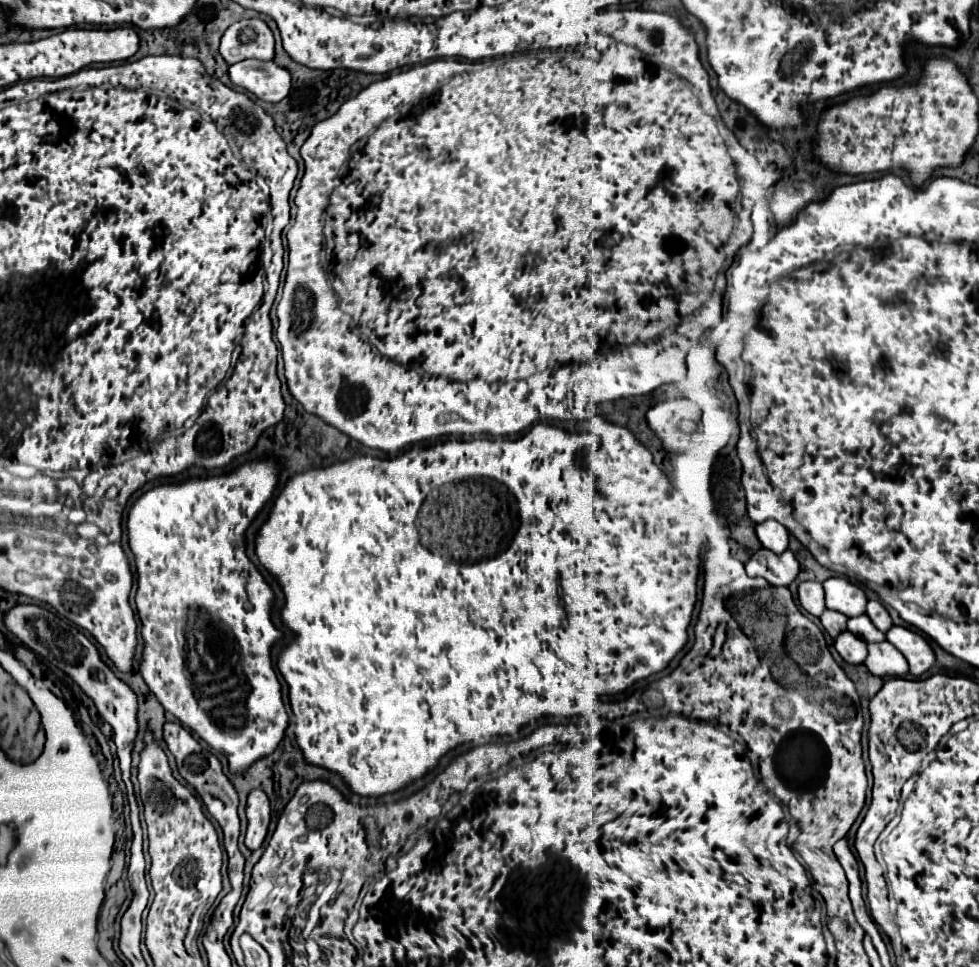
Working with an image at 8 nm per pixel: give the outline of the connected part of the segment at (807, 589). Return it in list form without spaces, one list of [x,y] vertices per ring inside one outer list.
[[[805,581],[799,585],[799,603],[801,607],[819,617],[825,611],[825,593],[823,593],[823,585],[817,581]]]

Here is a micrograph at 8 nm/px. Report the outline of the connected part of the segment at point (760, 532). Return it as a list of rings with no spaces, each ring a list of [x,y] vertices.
[[[765,521],[755,527],[757,537],[765,549],[771,549],[775,553],[783,553],[789,545],[789,531],[785,525],[777,521]]]

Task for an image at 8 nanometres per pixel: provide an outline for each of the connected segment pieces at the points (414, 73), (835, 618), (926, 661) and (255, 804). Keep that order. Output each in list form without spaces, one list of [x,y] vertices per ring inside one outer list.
[[[613,9],[613,11],[601,11],[599,13],[599,29],[603,29],[601,37],[610,37],[610,43],[609,39],[603,39],[593,49],[585,49],[585,53],[583,51],[579,53],[575,49],[557,49],[557,51],[543,49],[543,51],[531,51],[531,53],[517,53],[511,57],[497,59],[497,63],[491,63],[489,67],[483,67],[477,71],[471,69],[469,65],[465,65],[461,61],[453,61],[453,59],[449,59],[449,61],[435,59],[431,63],[412,65],[407,67],[407,70],[394,70],[389,77],[371,83],[359,95],[355,95],[347,103],[343,103],[341,109],[333,117],[323,119],[323,121],[313,125],[309,139],[301,147],[301,157],[305,161],[305,175],[301,179],[301,187],[299,187],[297,197],[295,197],[297,219],[295,219],[295,225],[287,233],[289,269],[287,269],[287,279],[285,279],[281,301],[277,303],[279,327],[275,333],[277,343],[281,345],[281,351],[283,351],[285,379],[287,379],[289,391],[303,405],[305,411],[319,415],[325,423],[333,425],[335,429],[343,431],[345,435],[363,443],[365,447],[381,449],[385,453],[397,455],[403,449],[409,449],[409,445],[417,445],[421,441],[433,441],[433,439],[445,437],[445,435],[457,437],[457,435],[485,433],[485,435],[493,435],[493,437],[505,437],[505,435],[515,435],[519,431],[525,431],[525,429],[529,429],[537,423],[543,423],[543,421],[575,421],[575,417],[583,413],[585,401],[605,403],[605,401],[625,399],[631,395],[647,395],[653,389],[657,389],[659,385],[675,383],[677,379],[685,377],[685,373],[687,373],[685,357],[687,357],[689,349],[699,341],[703,331],[722,321],[722,294],[713,295],[713,287],[717,281],[717,273],[725,261],[723,245],[727,243],[729,233],[733,229],[733,221],[735,221],[735,215],[731,211],[731,203],[735,203],[737,193],[741,189],[741,185],[737,181],[737,173],[739,173],[739,177],[763,175],[763,169],[757,163],[757,159],[737,143],[735,137],[731,137],[731,135],[725,137],[727,139],[727,147],[725,147],[725,141],[719,135],[719,131],[723,133],[723,129],[727,129],[727,127],[723,125],[721,115],[717,111],[717,105],[713,101],[709,75],[699,61],[699,49],[697,49],[695,37],[675,17],[671,17],[667,13],[655,13],[655,11]]]
[[[827,609],[827,611],[821,615],[821,623],[823,623],[823,627],[827,629],[827,633],[829,633],[831,637],[837,637],[839,633],[843,633],[843,631],[847,629],[847,617],[845,617],[843,613],[831,611],[831,609]]]
[[[895,625],[887,631],[887,641],[893,643],[903,653],[903,657],[909,663],[909,673],[911,675],[919,677],[933,667],[935,653],[933,653],[929,641],[921,633]]]
[[[255,789],[247,797],[247,835],[245,835],[245,845],[247,849],[255,851],[263,845],[269,821],[271,821],[271,809],[269,809],[269,799],[261,789]]]

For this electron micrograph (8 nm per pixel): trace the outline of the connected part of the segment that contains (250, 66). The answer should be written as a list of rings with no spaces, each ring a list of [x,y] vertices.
[[[241,61],[229,67],[229,77],[237,87],[243,87],[267,103],[279,103],[291,91],[291,75],[273,61]]]

